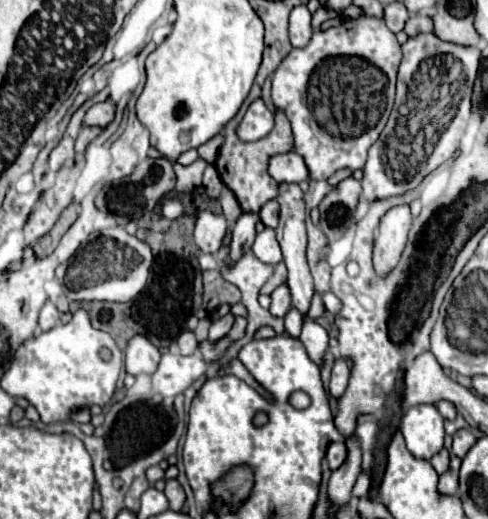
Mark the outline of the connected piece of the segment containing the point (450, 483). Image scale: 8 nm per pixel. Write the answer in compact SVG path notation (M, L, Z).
M452 455L448 471L440 475L440 483L438 483L440 493L454 495L458 491L458 471L460 471L460 459L456 455Z

